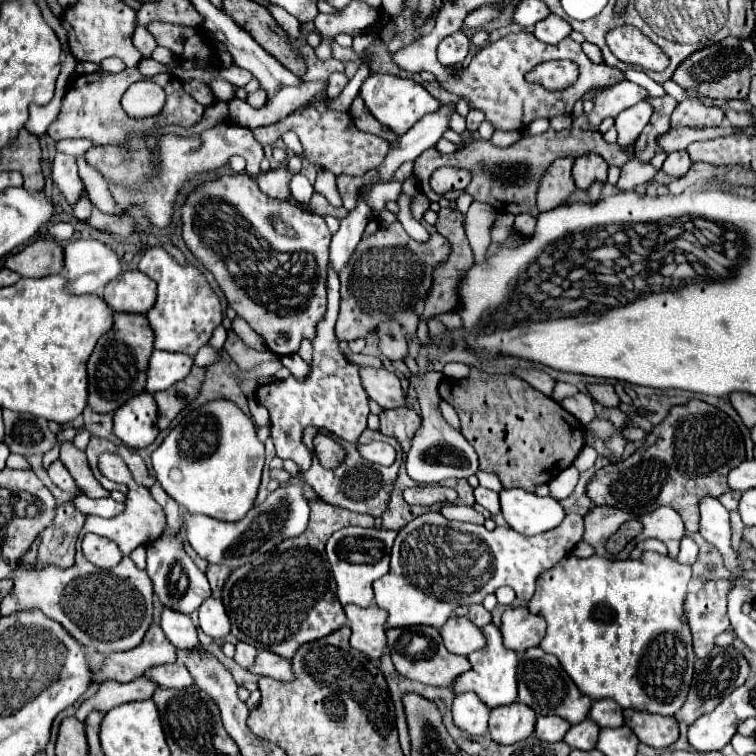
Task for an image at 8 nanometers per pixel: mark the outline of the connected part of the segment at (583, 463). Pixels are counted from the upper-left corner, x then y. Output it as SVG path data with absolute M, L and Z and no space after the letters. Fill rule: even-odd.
M585 446L585 448L583 448L583 454L579 454L577 460L575 460L575 468L577 468L579 472L585 472L587 468L591 468L591 466L595 464L595 458L597 458L595 448Z

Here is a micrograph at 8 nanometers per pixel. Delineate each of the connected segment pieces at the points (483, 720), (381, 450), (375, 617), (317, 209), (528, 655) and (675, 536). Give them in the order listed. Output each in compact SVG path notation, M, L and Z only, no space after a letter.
M463 692L453 700L453 720L467 734L473 734L473 736L485 734L489 712L491 710L473 692Z
M382 442L382 444L367 444L367 446L361 446L361 456L365 460L369 460L369 462L389 466L389 464L393 464L393 460L396 458L396 451L386 442Z
M377 604L369 608L359 606L345 606L347 620L351 622L351 646L363 652L367 658L381 658L387 650L387 636L385 636L385 622L387 612L381 610Z
M313 192L313 198L311 198L311 202L309 202L309 210L313 212L313 214L319 214L319 216L325 216L325 214L331 214L331 216L335 216L335 218L341 218L341 216L345 216L345 208L335 208L335 206L331 206L329 202L327 202L327 198L323 196L323 194L319 194L319 192Z
M541 648L525 650L519 660L517 680L519 680L519 702L529 704L539 716L555 714L569 720L571 724L577 724L587 718L591 698L579 692L579 688L573 684L573 680L567 676L567 672L561 668L559 660L553 654L547 654Z
M661 506L655 512L645 514L641 522L643 522L643 532L637 536L637 542L643 542L647 538L657 538L665 542L665 546L669 548L669 556L677 558L679 542L685 536L683 524L677 512L669 506Z

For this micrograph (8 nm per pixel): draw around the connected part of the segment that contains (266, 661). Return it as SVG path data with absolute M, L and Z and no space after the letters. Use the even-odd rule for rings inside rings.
M265 650L257 654L257 660L255 660L255 666L251 668L251 672L259 674L259 676L271 676L281 682L289 682L295 678L293 670L291 670L291 660L281 658L273 652L265 652Z

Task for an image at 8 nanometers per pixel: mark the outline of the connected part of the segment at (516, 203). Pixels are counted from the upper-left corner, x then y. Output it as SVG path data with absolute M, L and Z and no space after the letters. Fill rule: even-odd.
M567 128L567 130L547 130L539 136L523 136L517 144L509 148L499 148L493 146L489 140L473 140L469 146L463 150L451 154L451 156L441 156L437 148L425 150L417 160L415 160L415 174L421 180L421 190L427 194L431 202L439 202L439 194L435 194L429 186L431 174L441 168L441 166L457 166L457 168L467 168L473 172L473 180L467 186L467 192L475 198L481 200L489 206L493 206L497 212L527 212L531 216L537 216L539 210L535 206L535 194L537 194L537 184L545 172L545 168L561 156L583 156L595 152L605 158L609 166L621 166L627 160L627 152L621 150L617 144L607 144L599 132L593 130L583 130L583 128Z

